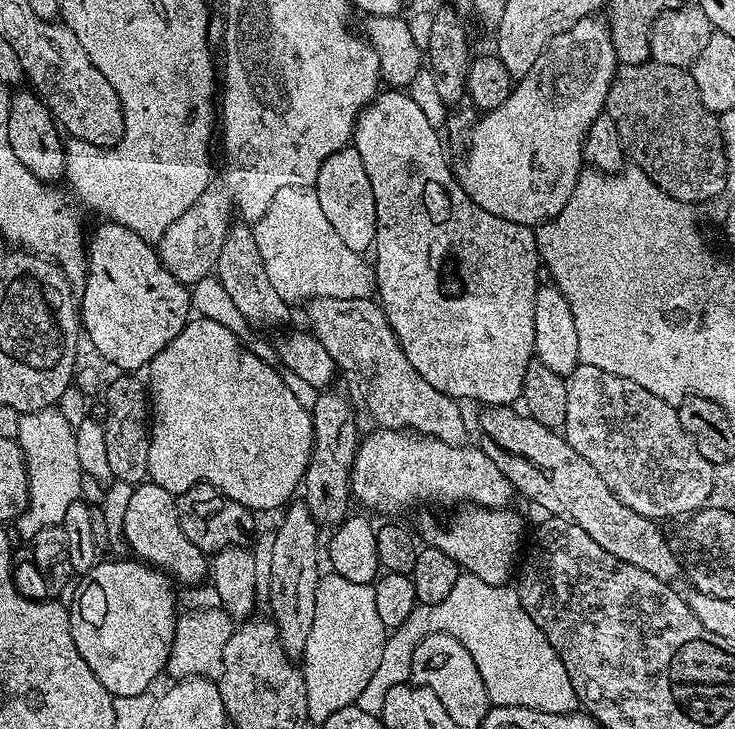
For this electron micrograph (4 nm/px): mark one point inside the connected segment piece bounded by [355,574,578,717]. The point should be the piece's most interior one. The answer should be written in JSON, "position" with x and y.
{"position":[519,667]}

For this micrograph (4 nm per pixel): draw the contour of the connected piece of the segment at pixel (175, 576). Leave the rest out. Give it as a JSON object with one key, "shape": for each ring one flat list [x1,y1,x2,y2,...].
{"shape":[[141,482,135,485,125,510,124,543,130,552,132,550,133,557,167,574,177,585,202,585,209,575,210,564,205,553,200,552,186,534,182,534,176,496,157,484]]}

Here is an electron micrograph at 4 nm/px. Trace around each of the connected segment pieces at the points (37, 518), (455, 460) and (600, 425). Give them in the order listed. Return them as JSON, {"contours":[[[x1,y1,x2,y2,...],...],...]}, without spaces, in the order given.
{"contours":[[[56,406,21,415,18,443,28,467,28,509,18,518,18,525,25,538,63,525,66,510,81,499,80,487,86,484,86,477,80,471,75,438,74,427]],[[380,428,375,430,368,437,359,441,356,457,352,463,352,479,350,481,350,492,356,500,364,508,373,508,376,512,400,512,403,508,410,508,419,500,438,500,444,504,456,504,455,506,471,506,479,505,482,508,508,508,512,504,512,484,508,481,508,476,503,467,497,461,493,460,488,455,487,451,483,447,480,448,468,448,464,444,447,444,441,440,435,440,429,436,421,436,419,434,413,434,407,430,401,430,398,428]],[[579,363,576,365,576,368,569,373,567,381,566,422,562,429,562,435,578,454,590,462,590,466,593,466,594,470,601,475,602,482,604,482,606,486,609,486,610,490,614,491,614,496,618,498,620,502,625,503,630,510,635,510,638,514,642,514,643,517,648,517,651,520,660,522,663,521,662,518,680,516,686,513,686,515,692,514,701,509,709,501,707,499,714,488,715,465,712,465,708,459,704,458,702,454,699,453,698,448,694,446,693,440,683,430,675,405,665,402,662,398,658,398,658,396,652,394,652,392,648,392,646,388,639,386,636,382,632,382,632,380,628,380,628,378,622,376,616,376,616,374,601,370,597,368,597,366]]]}

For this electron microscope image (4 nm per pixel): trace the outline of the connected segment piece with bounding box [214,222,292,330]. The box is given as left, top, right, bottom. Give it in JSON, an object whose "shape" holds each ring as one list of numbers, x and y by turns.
{"shape":[[236,222,229,228,226,242,222,242,222,250,218,254,214,272,222,282,222,286,226,286,226,294,230,294,234,306,238,306,238,310,242,313,242,318,246,318,246,322,253,329,280,328,279,330,284,330,289,327,288,319,292,316,291,310,288,309,291,308,289,301,284,300,282,294,274,290,274,286,270,286,270,278,266,278,266,266,262,266,262,254,258,254,258,244,254,242,254,234,247,223]]}

